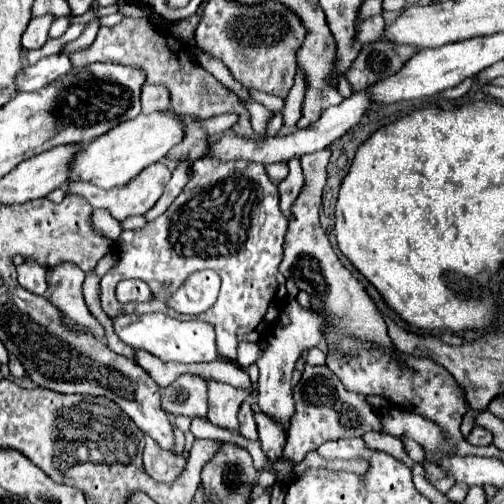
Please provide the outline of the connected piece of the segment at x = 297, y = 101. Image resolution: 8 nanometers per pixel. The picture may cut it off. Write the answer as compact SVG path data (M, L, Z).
M298 70L294 86L288 92L288 96L284 100L284 108L282 108L284 126L288 126L288 128L292 128L298 122L300 114L302 114L302 96L304 96L304 90L306 90L306 78L304 78L304 72Z

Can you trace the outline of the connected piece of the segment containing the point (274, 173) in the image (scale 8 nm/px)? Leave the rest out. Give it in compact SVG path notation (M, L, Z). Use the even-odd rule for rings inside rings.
M286 162L270 164L270 166L266 166L266 172L268 172L270 180L274 180L274 182L282 182L282 180L288 176L288 166L286 166Z

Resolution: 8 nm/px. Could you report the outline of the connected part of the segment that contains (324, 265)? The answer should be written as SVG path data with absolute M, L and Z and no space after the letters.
M330 148L314 154L302 156L302 172L304 172L304 186L298 194L298 198L292 204L292 216L288 220L288 230L284 238L284 256L282 264L278 266L280 272L286 278L294 278L296 286L310 294L312 308L318 308L326 312L332 322L328 336L324 340L326 350L332 350L342 336L356 336L360 340L370 340L386 348L388 352L394 352L392 342L386 332L386 322L380 316L380 312L374 306L374 300L368 296L364 286L358 282L358 278L340 262L338 254L334 252L326 230L318 222L318 210L320 210L320 196L322 188L326 184L326 164L330 160Z

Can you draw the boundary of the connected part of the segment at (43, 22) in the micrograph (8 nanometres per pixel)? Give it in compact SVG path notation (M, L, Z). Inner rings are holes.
M38 16L38 18L32 18L28 28L24 30L22 34L22 50L28 52L28 50L38 50L46 44L48 40L48 30L50 30L50 24L52 24L54 18L48 16Z

